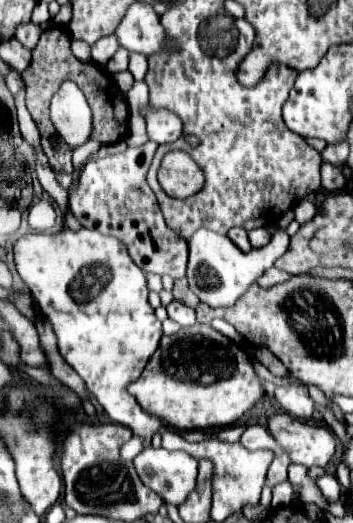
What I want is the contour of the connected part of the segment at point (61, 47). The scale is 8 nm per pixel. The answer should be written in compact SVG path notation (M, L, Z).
M54 25L42 33L38 45L32 51L32 63L22 73L22 79L26 83L26 107L28 107L34 123L40 129L42 147L44 147L46 157L50 159L52 169L62 169L66 173L72 173L72 147L56 133L56 129L50 121L50 111L48 111L50 99L64 79L76 81L88 99L88 105L92 109L92 135L90 135L90 139L100 141L100 143L116 143L116 141L124 139L126 129L128 129L126 95L122 91L118 91L118 87L114 87L114 81L104 67L94 65L92 61L84 63L72 55L70 33L66 27Z

